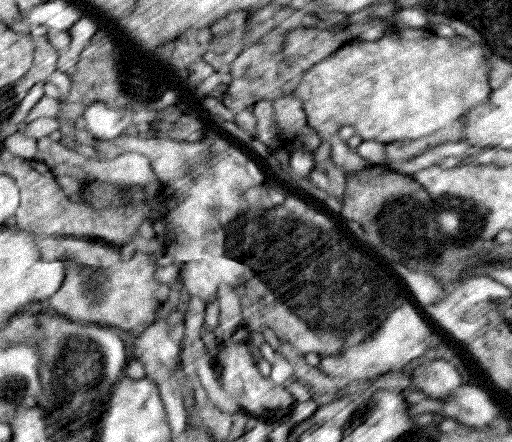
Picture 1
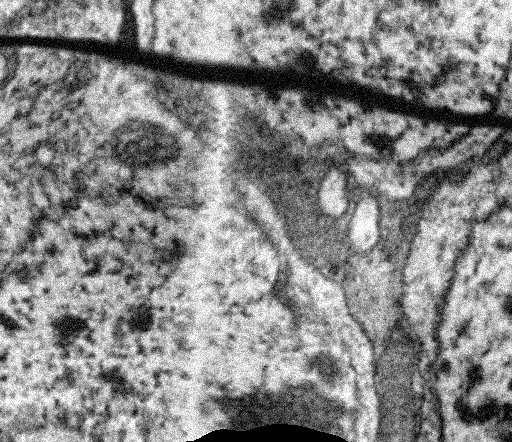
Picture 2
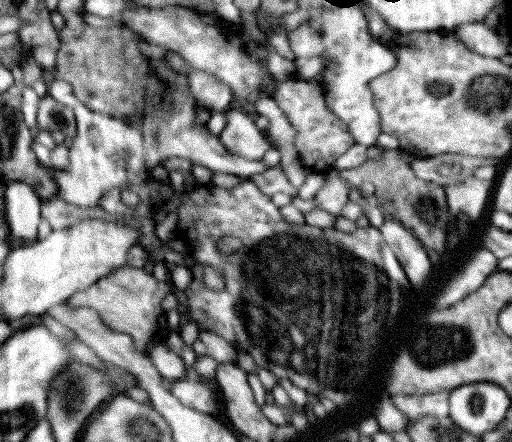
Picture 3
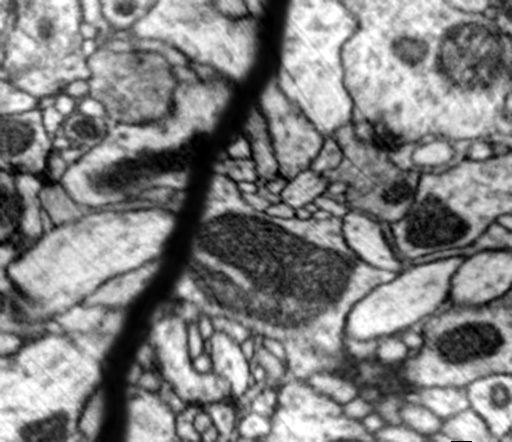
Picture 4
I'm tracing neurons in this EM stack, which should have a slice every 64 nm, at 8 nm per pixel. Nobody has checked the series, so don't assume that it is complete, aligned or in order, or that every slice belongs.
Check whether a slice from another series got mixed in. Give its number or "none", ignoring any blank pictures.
2

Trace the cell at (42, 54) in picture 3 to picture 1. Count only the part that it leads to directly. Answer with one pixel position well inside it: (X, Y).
(60, 40)

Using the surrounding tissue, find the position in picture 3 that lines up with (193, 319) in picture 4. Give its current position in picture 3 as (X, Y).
(254, 372)

